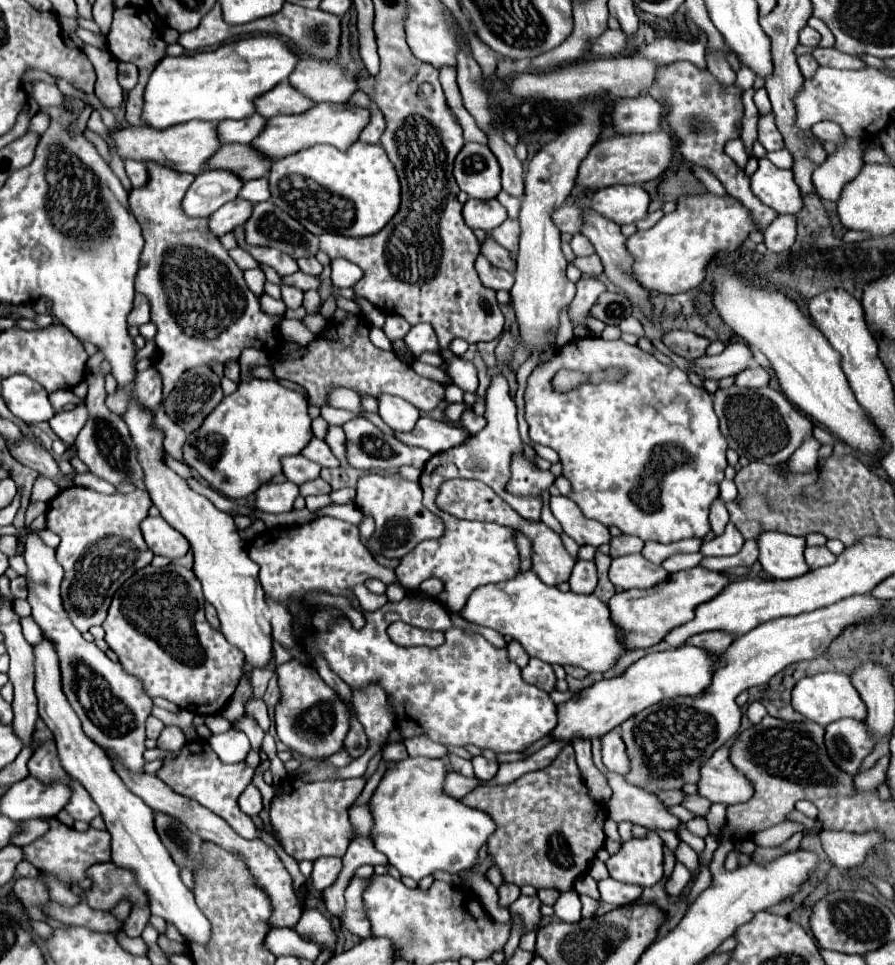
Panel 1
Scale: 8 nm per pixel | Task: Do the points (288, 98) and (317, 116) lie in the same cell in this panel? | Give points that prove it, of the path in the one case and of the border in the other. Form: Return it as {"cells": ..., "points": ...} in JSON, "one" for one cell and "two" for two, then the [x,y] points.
{"cells":"two","points":[[267,120],[270,120],[271,118],[274,118],[278,115],[297,115],[305,113],[306,111],[309,111],[315,105],[315,103]]}

